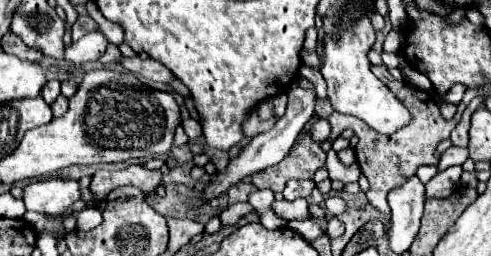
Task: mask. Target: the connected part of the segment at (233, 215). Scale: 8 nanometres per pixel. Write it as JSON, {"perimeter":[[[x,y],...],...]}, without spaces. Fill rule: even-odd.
{"perimeter":[[[235,203],[235,205],[229,205],[229,207],[219,215],[221,225],[223,225],[223,227],[235,225],[243,215],[247,215],[247,213],[251,213],[251,211],[253,211],[253,209],[251,209],[249,203]]]}

